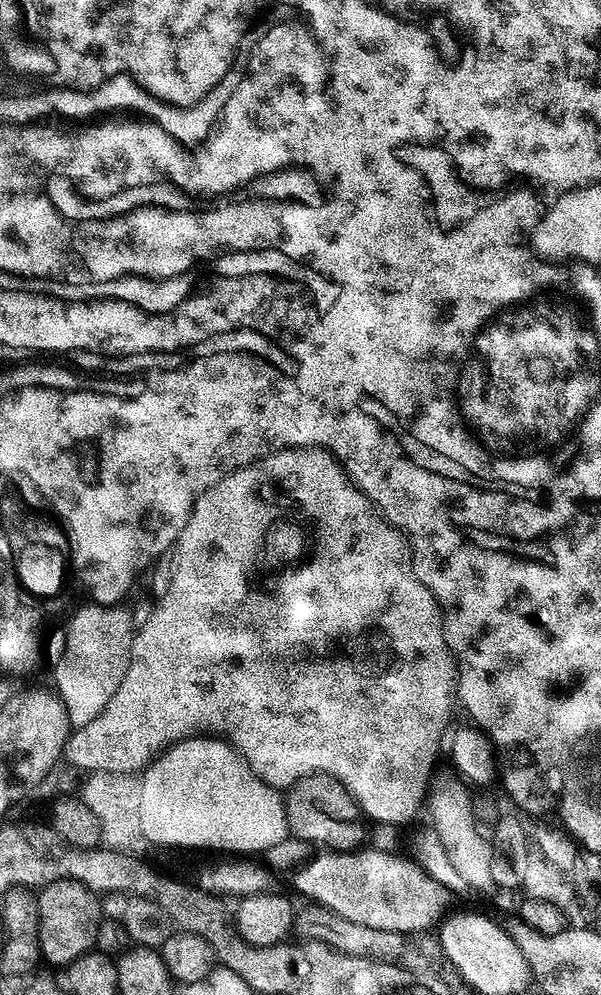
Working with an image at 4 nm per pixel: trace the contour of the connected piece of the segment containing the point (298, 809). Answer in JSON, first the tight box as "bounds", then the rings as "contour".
{"bounds":[286,772,366,852],"contour":[[[315,772],[309,776],[303,776],[297,784],[292,785],[286,792],[286,807],[288,809],[288,821],[291,835],[297,836],[300,840],[308,841],[309,845],[319,847],[333,852],[351,852],[359,849],[364,840],[364,824],[366,817],[360,811],[360,803],[334,778],[325,772]]]}

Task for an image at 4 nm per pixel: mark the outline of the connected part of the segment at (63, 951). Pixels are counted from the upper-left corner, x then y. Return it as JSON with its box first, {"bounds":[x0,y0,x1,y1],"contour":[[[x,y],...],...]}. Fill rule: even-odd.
{"bounds":[39,880,102,966],"contour":[[[59,880],[39,889],[40,902],[40,954],[43,963],[69,966],[74,961],[93,951],[96,947],[98,930],[102,923],[100,916],[101,897],[91,892],[85,884],[76,880]]]}

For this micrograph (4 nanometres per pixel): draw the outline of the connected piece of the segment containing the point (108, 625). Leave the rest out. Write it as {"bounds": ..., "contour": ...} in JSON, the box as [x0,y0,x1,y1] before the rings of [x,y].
{"bounds":[55,602,134,729],"contour":[[[87,602],[68,620],[68,629],[62,632],[62,651],[59,653],[58,659],[55,661],[57,666],[57,690],[61,702],[66,708],[66,714],[69,715],[69,722],[73,729],[86,726],[86,722],[91,722],[93,718],[98,718],[98,714],[102,714],[102,710],[106,710],[106,702],[110,702],[110,698],[114,698],[118,686],[122,686],[122,678],[126,678],[126,666],[130,666],[130,658],[132,657],[132,637],[134,635],[134,624],[132,628],[132,616],[124,609],[124,606],[113,606],[111,604],[98,604],[95,602]]]}

